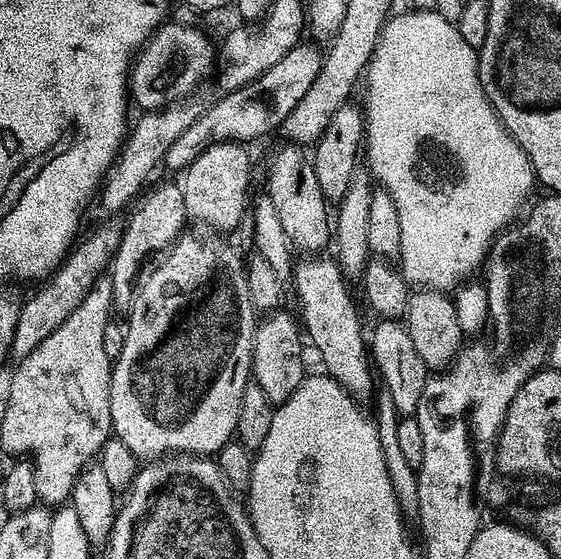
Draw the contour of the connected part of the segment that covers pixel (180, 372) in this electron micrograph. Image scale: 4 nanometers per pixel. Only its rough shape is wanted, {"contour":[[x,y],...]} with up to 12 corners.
{"contour":[[177,240],[110,373],[131,455],[235,438],[256,312],[230,247]]}

